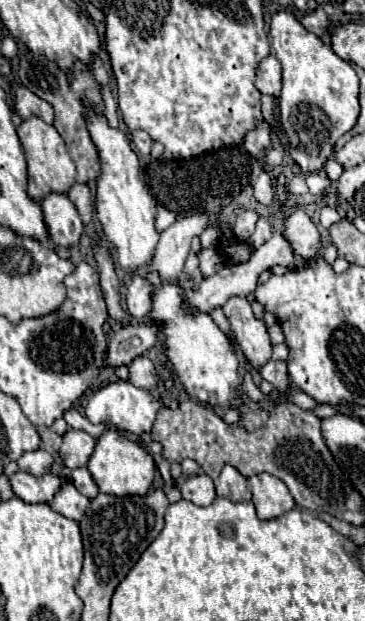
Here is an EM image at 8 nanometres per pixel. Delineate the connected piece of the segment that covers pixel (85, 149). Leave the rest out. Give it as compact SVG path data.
M26 50L26 54L20 60L20 82L32 90L34 94L38 94L40 98L44 98L46 102L52 104L54 112L56 112L56 120L54 120L54 128L58 130L58 134L64 138L68 152L76 164L76 182L80 184L88 184L94 182L100 176L100 160L98 160L98 152L94 148L94 142L88 134L86 128L86 120L82 116L84 110L84 98L94 104L96 108L102 108L102 88L96 82L96 78L80 64L76 62L76 74L74 80L68 82L68 76L50 60L46 60L44 56L38 56L30 50Z

